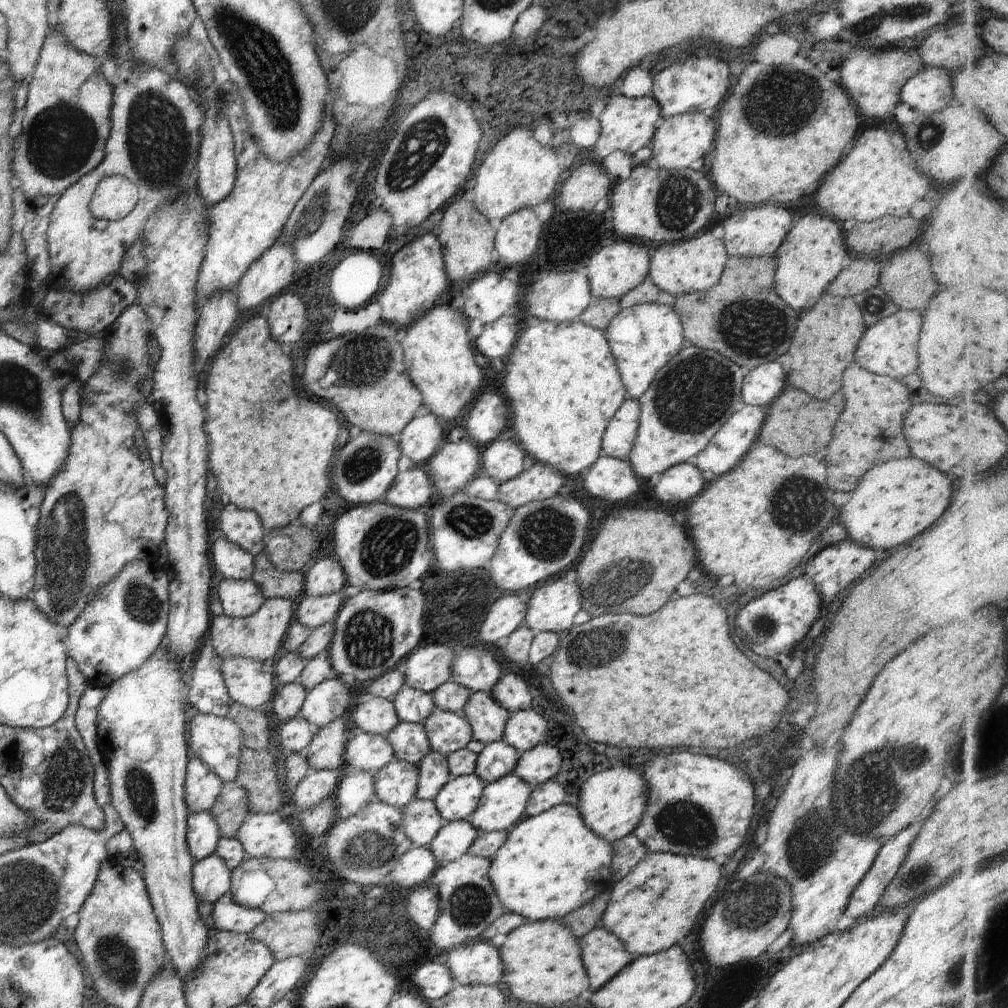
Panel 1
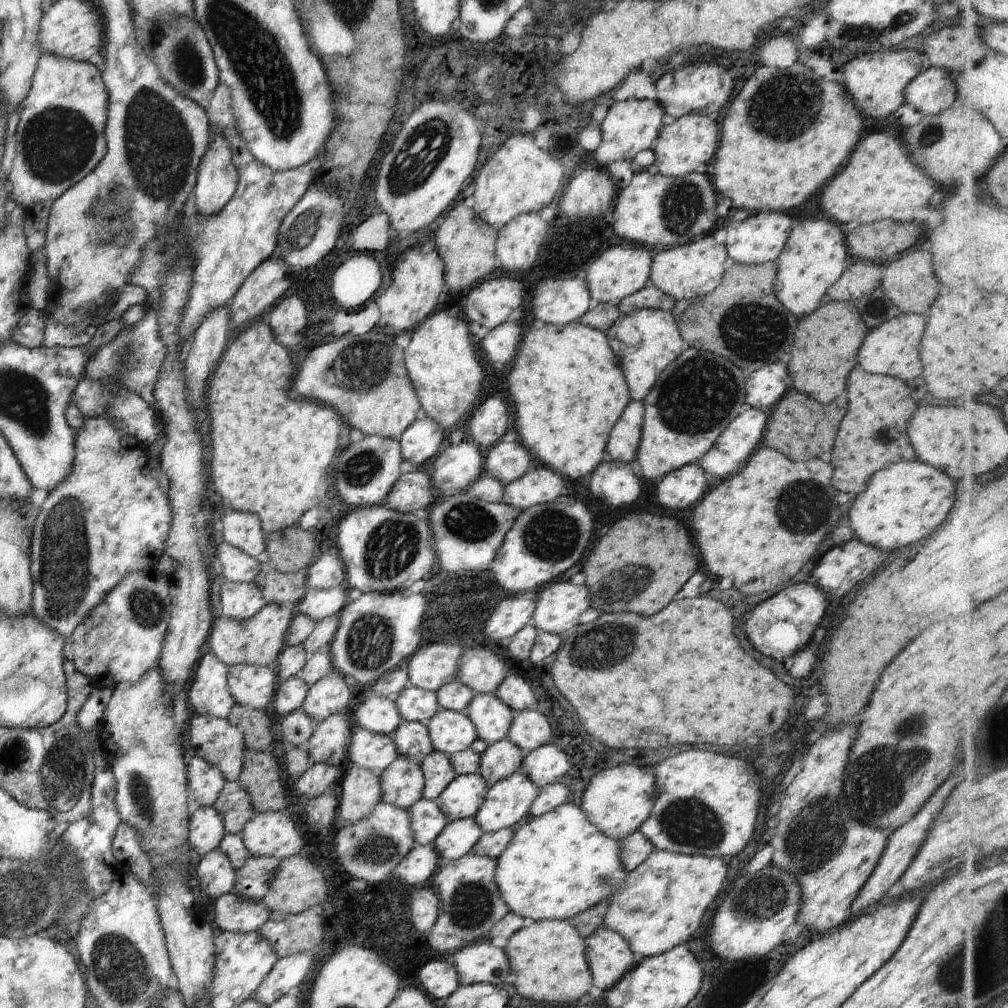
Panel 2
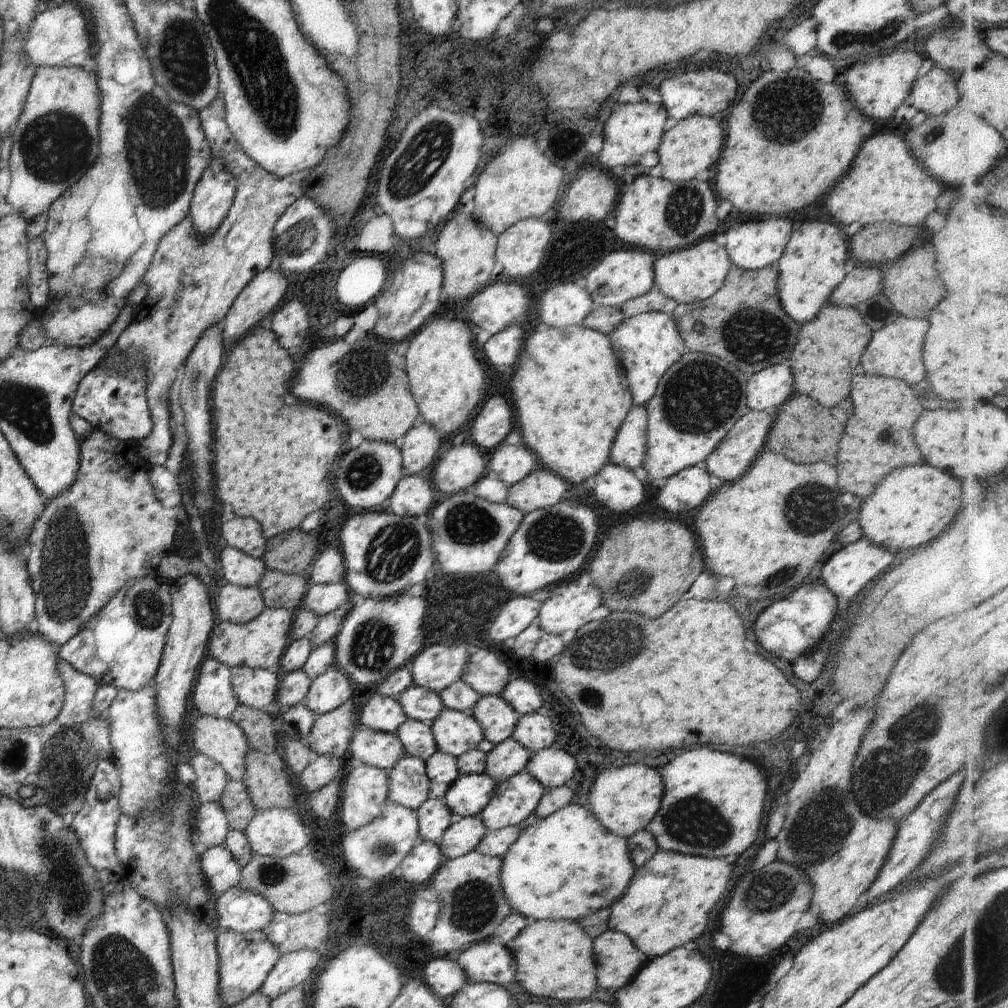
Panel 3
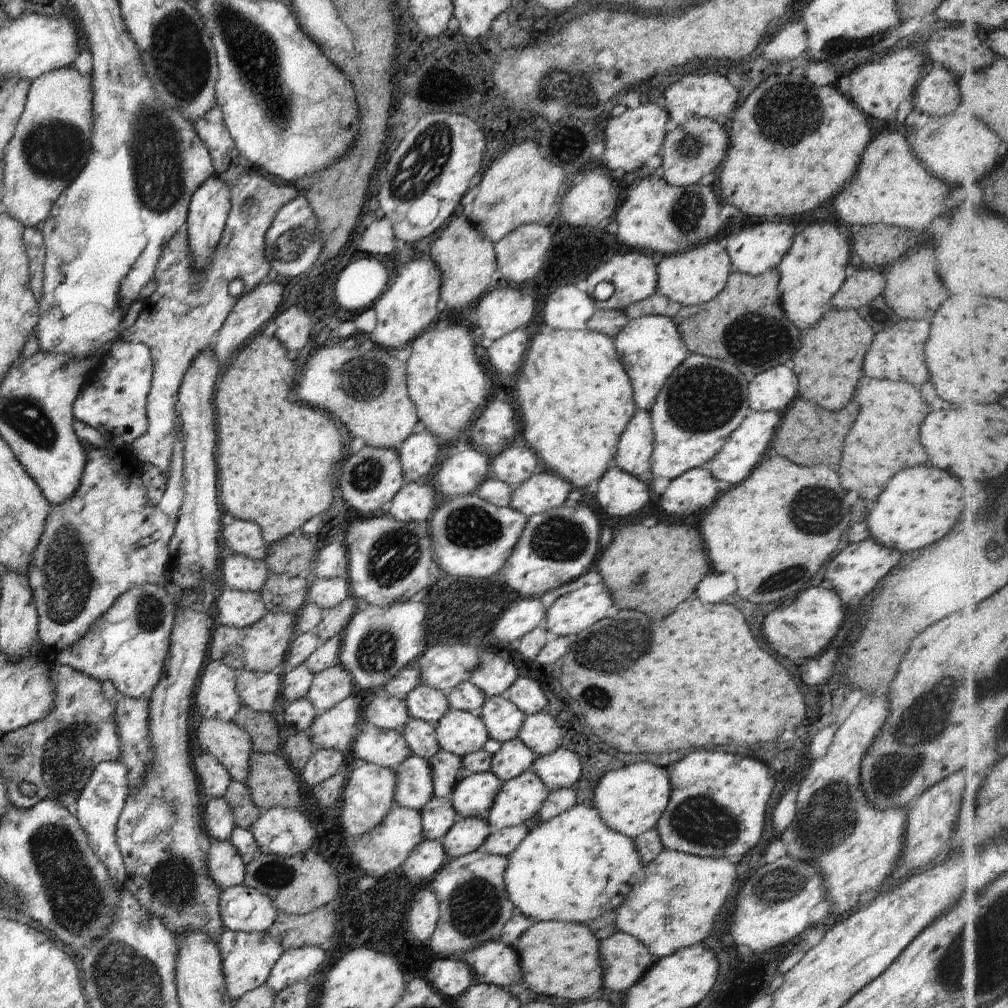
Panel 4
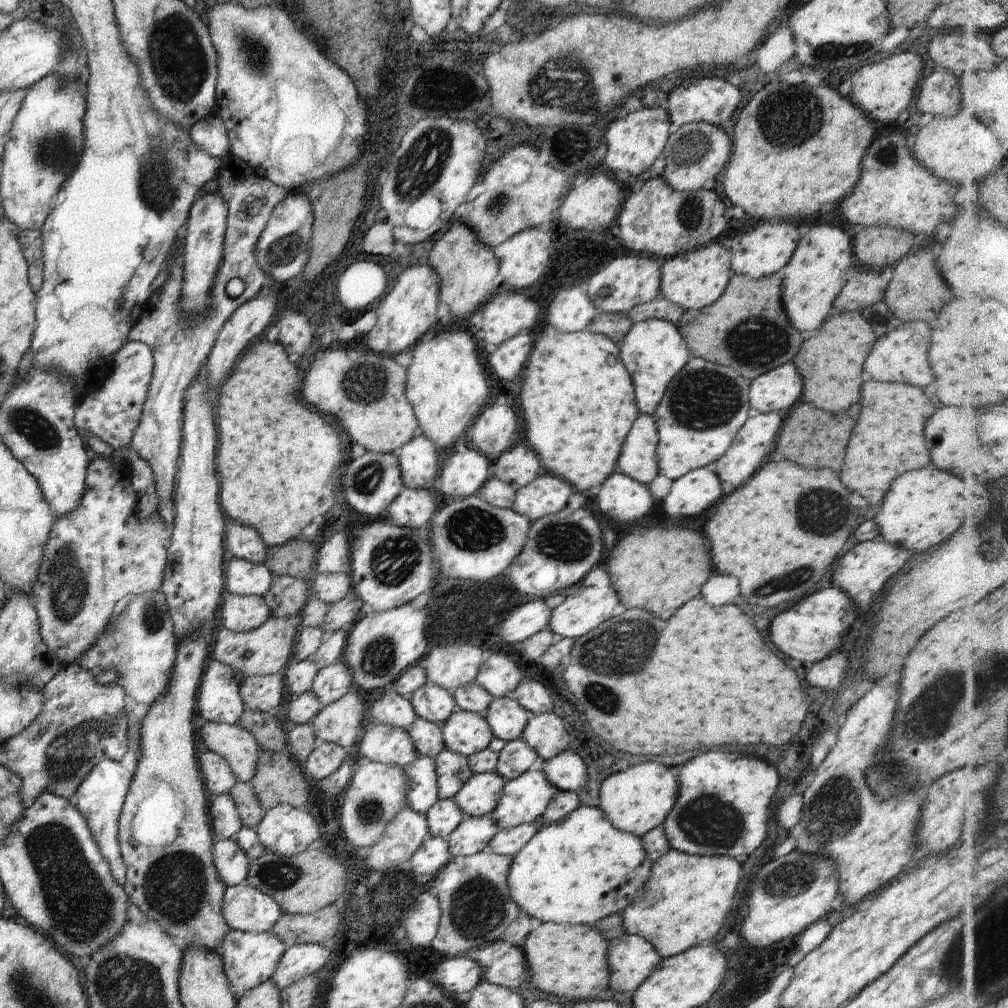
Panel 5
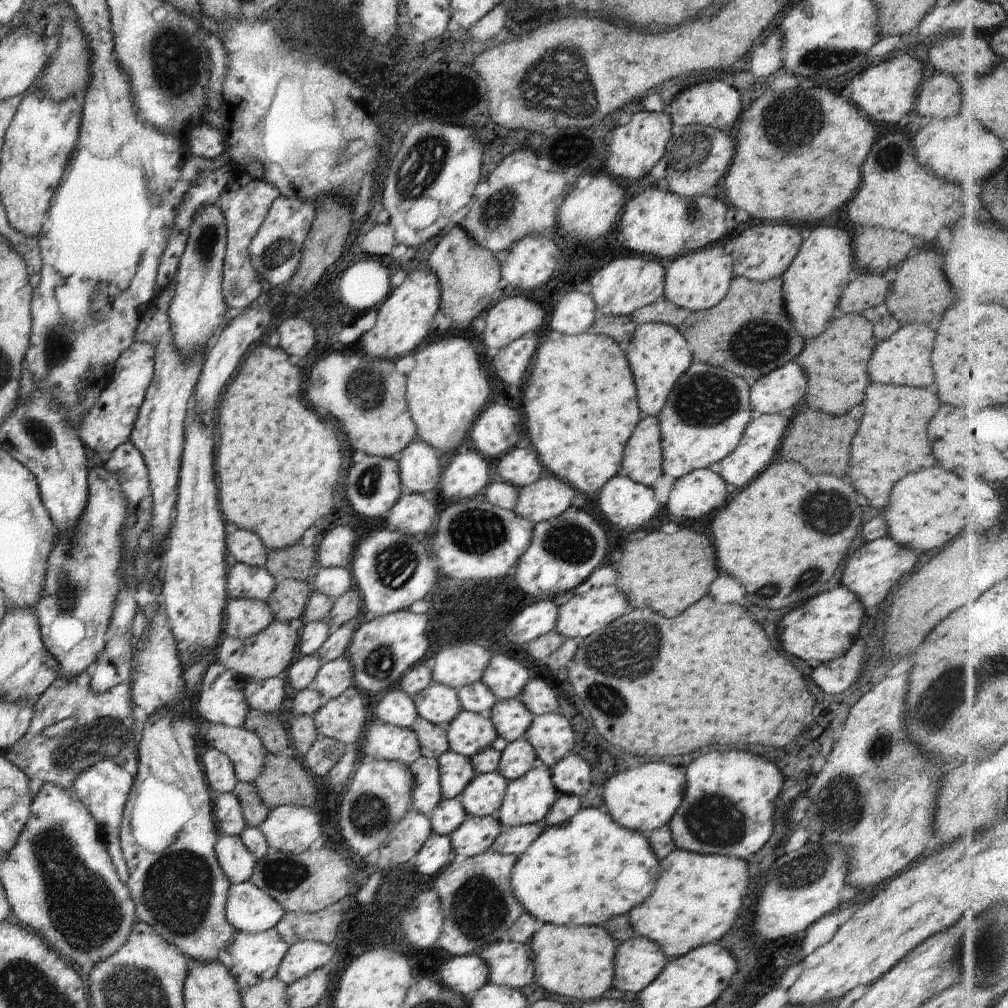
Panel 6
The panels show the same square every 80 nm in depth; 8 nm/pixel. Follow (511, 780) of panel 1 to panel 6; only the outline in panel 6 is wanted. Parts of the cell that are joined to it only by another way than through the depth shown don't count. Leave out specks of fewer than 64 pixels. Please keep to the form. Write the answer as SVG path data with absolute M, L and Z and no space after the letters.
M548 767L530 769L524 776L509 781L503 803L492 816L508 828L542 824L558 795Z

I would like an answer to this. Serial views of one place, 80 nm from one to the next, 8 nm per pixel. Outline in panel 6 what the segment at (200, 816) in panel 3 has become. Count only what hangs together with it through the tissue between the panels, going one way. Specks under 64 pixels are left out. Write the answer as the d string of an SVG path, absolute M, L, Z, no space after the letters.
M234 793L215 794L212 805L220 836L239 836L247 827L239 800Z

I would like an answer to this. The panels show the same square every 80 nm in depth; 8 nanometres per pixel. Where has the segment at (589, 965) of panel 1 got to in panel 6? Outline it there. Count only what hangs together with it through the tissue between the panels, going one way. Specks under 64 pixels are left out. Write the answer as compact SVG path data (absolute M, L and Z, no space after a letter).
M634 936L618 943L614 955L613 988L639 993L653 981L671 958L649 938Z

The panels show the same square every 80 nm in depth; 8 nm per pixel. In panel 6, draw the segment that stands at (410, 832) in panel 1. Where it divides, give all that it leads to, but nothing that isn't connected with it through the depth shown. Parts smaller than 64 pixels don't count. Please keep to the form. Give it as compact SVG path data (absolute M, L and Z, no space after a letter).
M442 799L434 807L429 819L434 833L448 836L467 819L467 815L458 799Z

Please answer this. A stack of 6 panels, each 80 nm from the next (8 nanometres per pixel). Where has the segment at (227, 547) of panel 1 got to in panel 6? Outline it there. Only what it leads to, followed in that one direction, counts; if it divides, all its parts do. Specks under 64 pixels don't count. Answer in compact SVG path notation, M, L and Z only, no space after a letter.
M236 563L227 573L227 591L230 598L249 598L266 601L277 585L266 567L251 567Z

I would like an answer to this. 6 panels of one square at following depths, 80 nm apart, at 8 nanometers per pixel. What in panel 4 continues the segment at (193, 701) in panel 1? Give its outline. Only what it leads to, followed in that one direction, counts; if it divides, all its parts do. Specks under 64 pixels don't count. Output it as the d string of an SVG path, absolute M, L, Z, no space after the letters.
M210 661L202 672L196 704L203 719L232 721L242 706L237 693L237 672L222 661Z

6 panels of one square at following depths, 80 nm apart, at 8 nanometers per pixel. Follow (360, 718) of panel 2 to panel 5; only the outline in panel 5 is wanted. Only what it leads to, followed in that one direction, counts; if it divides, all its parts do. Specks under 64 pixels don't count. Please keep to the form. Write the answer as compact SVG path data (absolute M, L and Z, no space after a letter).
M390 687L383 690L383 696L369 709L376 723L408 731L416 720L416 713L408 697L400 696Z

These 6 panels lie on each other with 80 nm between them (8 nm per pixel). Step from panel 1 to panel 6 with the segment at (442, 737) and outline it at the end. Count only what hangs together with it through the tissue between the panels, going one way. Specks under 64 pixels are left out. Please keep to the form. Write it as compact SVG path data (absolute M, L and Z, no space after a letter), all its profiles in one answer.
M460 711L452 722L445 726L449 748L458 754L470 758L487 748L499 737L489 715Z

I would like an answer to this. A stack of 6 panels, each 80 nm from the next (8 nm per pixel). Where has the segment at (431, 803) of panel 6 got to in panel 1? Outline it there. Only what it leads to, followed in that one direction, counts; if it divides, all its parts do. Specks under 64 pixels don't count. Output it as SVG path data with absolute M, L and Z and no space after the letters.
M394 760L372 772L375 798L401 809L416 798L418 769L416 764Z

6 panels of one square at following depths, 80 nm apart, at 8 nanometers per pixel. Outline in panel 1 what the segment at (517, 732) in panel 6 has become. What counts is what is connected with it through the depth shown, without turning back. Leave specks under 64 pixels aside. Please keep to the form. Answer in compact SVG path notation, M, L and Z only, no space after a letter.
M472 692L460 712L471 726L473 740L484 744L503 740L506 721L511 715L489 693Z

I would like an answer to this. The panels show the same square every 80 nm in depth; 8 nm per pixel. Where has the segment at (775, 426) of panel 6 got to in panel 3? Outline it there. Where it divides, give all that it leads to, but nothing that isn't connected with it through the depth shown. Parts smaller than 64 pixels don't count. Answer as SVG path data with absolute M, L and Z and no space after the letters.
M750 409L737 423L726 433L726 436L718 443L718 446L707 456L702 465L720 480L731 483L738 480L750 468L754 459L765 450L765 440L771 429L774 412L770 410L755 411Z

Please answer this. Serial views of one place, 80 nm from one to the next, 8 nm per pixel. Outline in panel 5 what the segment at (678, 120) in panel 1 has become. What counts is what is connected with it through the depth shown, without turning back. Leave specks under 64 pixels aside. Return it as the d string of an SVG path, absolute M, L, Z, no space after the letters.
M694 121L682 125L668 137L662 151L666 166L661 176L674 190L700 190L706 180L714 179L716 174L725 167L732 152L732 143L721 126L706 121Z

